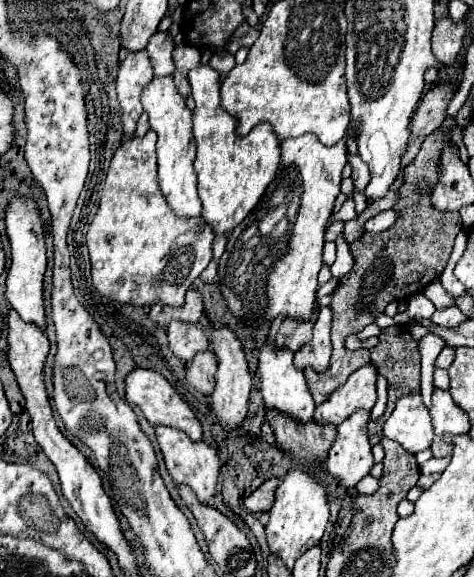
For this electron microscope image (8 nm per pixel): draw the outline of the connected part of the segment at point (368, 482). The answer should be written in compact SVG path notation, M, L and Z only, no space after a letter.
M367 475L367 477L363 477L363 479L359 481L359 485L357 485L355 489L357 489L357 493L361 493L361 495L371 495L371 493L375 493L375 491L379 489L379 479Z

